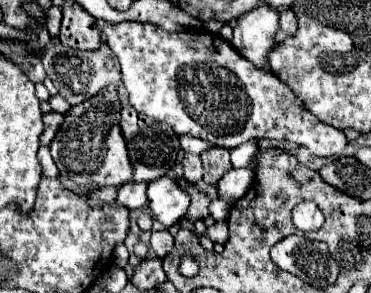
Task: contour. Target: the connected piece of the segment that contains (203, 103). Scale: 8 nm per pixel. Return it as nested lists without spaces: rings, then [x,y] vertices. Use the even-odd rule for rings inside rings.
[[[96,20],[98,30],[102,32],[102,42],[114,52],[122,68],[122,84],[130,94],[130,104],[136,112],[146,114],[158,122],[166,122],[176,130],[178,136],[190,134],[198,138],[208,138],[218,146],[232,148],[246,140],[290,140],[310,148],[316,156],[340,156],[346,146],[346,136],[342,130],[332,128],[304,110],[304,104],[278,80],[274,74],[254,70],[248,60],[240,58],[230,42],[218,34],[204,32],[202,28],[188,28],[180,32],[168,32],[152,22],[120,22],[116,26]]]

